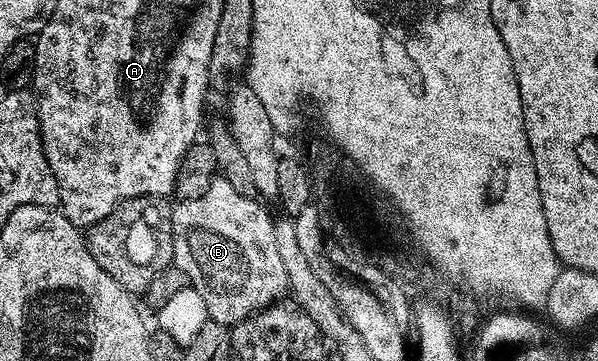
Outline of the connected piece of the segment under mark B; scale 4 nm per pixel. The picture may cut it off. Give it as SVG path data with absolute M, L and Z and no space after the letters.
M215 177L196 200L174 204L173 263L185 273L188 284L205 297L210 322L240 323L288 294L289 277L274 239L275 221L262 205L258 198L237 193L222 177Z

